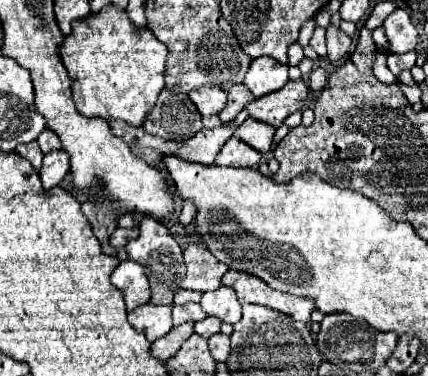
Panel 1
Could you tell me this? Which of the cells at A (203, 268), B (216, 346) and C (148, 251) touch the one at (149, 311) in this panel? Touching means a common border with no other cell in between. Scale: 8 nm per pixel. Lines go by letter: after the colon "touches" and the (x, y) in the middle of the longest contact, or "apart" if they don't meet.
A: apart
B: apart
C: touches (160, 304)

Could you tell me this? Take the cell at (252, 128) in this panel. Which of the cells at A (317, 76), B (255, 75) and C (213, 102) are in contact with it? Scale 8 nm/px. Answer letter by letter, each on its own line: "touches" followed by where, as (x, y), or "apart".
A: apart
B: apart
C: apart

